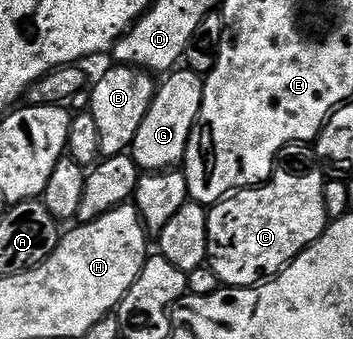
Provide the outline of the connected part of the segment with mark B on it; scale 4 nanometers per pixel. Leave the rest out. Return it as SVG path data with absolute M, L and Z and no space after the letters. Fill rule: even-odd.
M110 65L95 83L93 80L88 91L88 113L96 121L96 129L100 129L103 156L125 155L133 148L136 132L140 130L144 117L148 117L148 109L154 100L155 90L156 79L151 72L129 65Z

